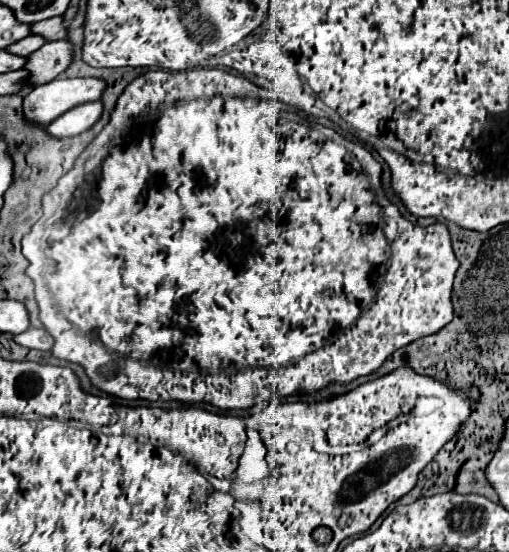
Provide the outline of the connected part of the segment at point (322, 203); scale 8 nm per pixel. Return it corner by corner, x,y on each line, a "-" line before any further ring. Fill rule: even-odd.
201,68
201,70
187,70
187,72
169,72
169,70
151,70
139,78
135,78
127,88
125,92
119,96
117,100
117,106
111,114
111,122
103,128
103,132
95,138
95,140
109,140
107,146
99,148
95,152
89,154
89,160
87,164
81,162
81,156
79,160
75,162
75,168
73,172
65,174
61,180
59,180
59,186
57,190
53,190
51,194
47,194
43,198
43,216
33,225
36,230
31,230
25,238
23,238
23,254
25,258
31,262
29,268
27,268
27,276
33,278
35,282
35,294
37,294
37,302
39,302
39,308
41,308
41,322
45,324
45,330
51,334
53,332
53,338
55,338
55,346
53,346
53,356
57,358
63,358
63,360
69,360
69,362
77,362
85,368
87,376
91,378
91,382
95,386
99,386
103,392
109,392
109,394
115,394
119,398
127,398
127,400
137,400
137,398
143,398
143,400
151,400
151,402
167,402
167,400
181,400
181,402
209,402
209,404
215,404
217,408
223,408
223,410
233,410
233,408
251,408
253,404
261,404
261,402
269,402
271,398
281,398
281,396
291,396
295,392
313,392
313,390
319,390
323,386
327,386
329,382
351,382
355,380
357,376
365,376
365,374
371,374
373,370
377,370
385,358
389,354
393,354
397,348
417,340
417,338
423,338
427,334
435,334
439,332
445,324
449,324
453,319
453,306
451,306
451,286
453,286
453,276
459,268
459,260
455,258
453,254
453,248
451,248
451,236
447,232
447,226
445,224
435,222
427,227
422,227
417,224
411,224
409,220
405,220
399,210
387,200
383,198
383,190
379,186
379,172
377,170
371,170
371,168
365,168
363,166
363,160
371,160
371,162
377,162
371,154
367,154
365,158
361,158
361,164
357,160
357,156
349,150
349,146
341,144
339,138
335,138
335,134
329,130
329,134
325,130
319,130
319,128
309,128
301,122
297,122
299,118
295,116
295,112
289,112
285,108
285,104
277,102
277,100
261,100
261,98
251,98
251,96
239,96
239,86
253,86
249,80
245,80
243,76
233,76
225,70
219,70
219,68
-
193,124
199,124
197,128
197,134
195,134
195,128
-
191,148
199,148
199,154
189,154
-
49,290
55,294
55,302
57,306
61,308
61,314
63,314
63,300
65,300
65,314
63,316
57,316
57,306
53,304
53,296
49,296
-
71,326
77,326
81,332
87,332
85,336
77,336
77,330

